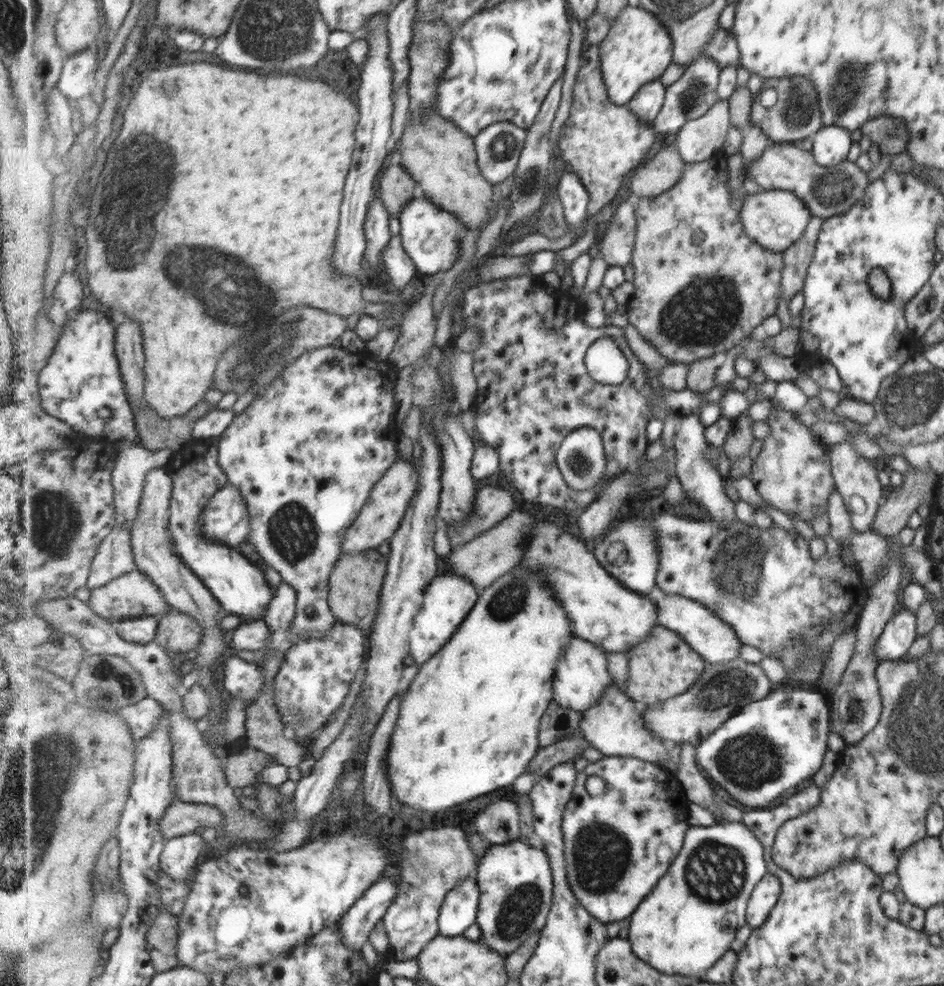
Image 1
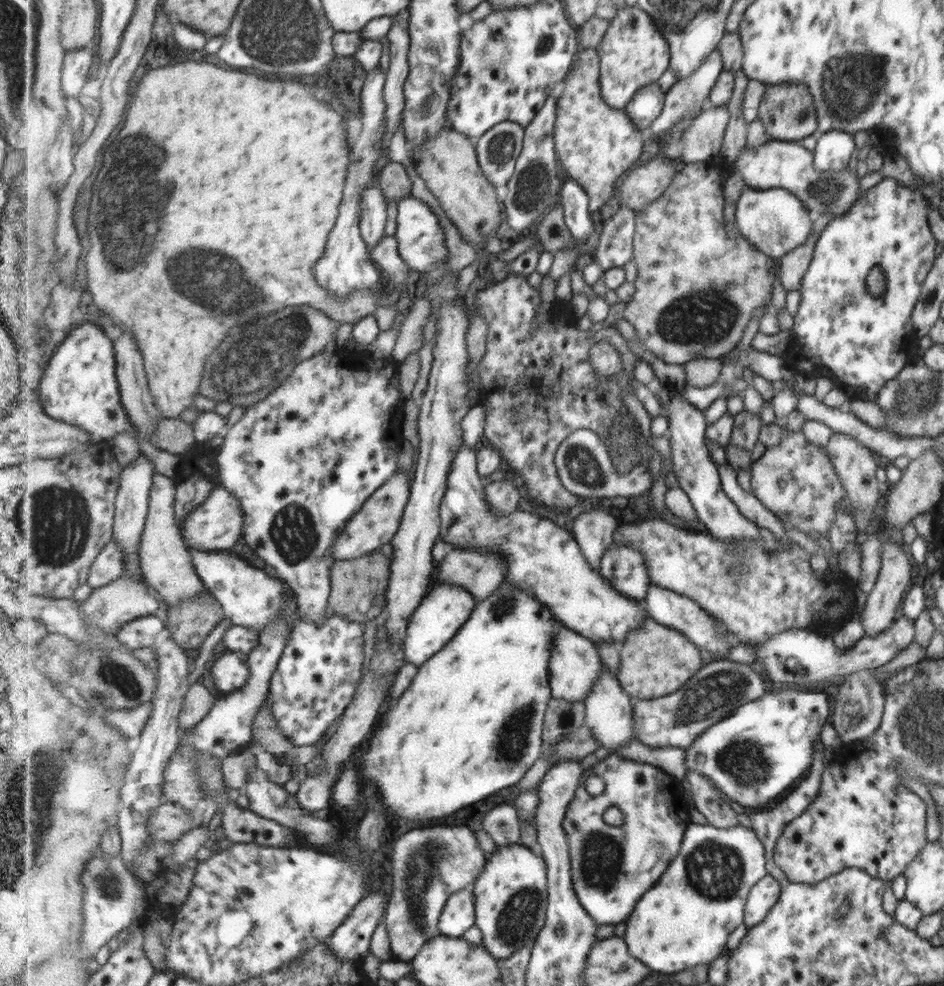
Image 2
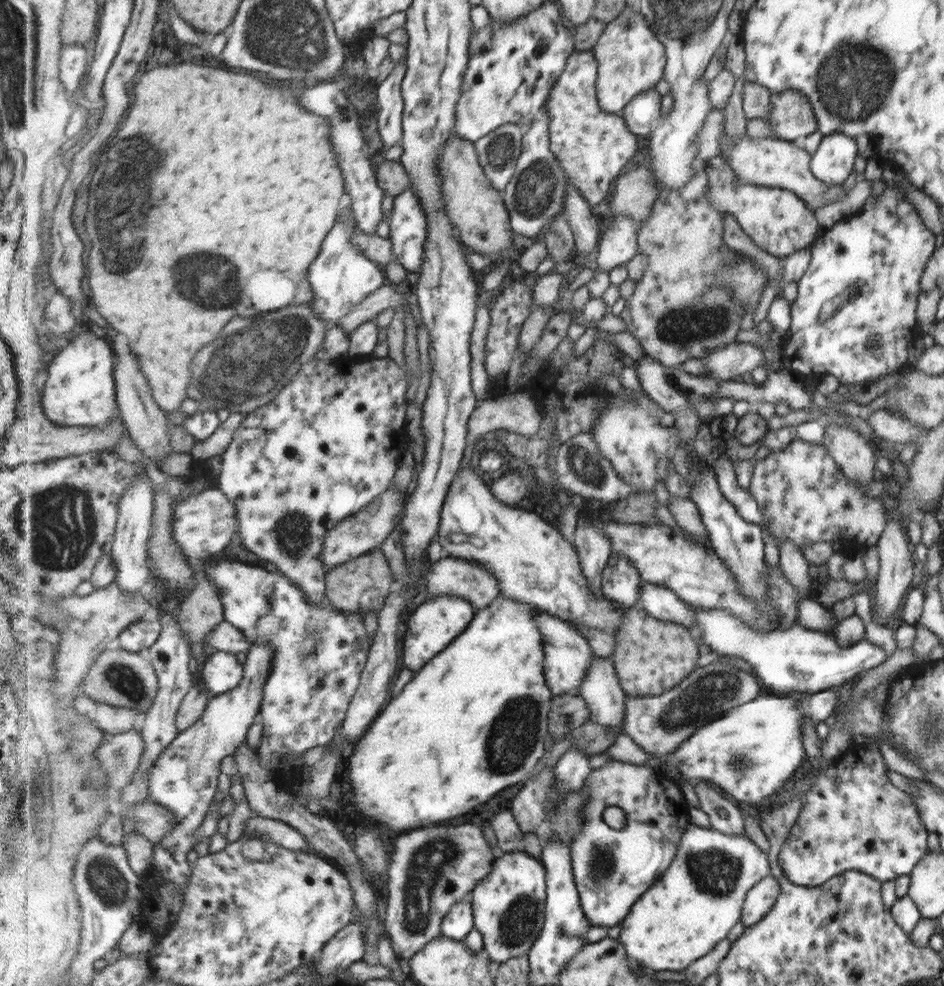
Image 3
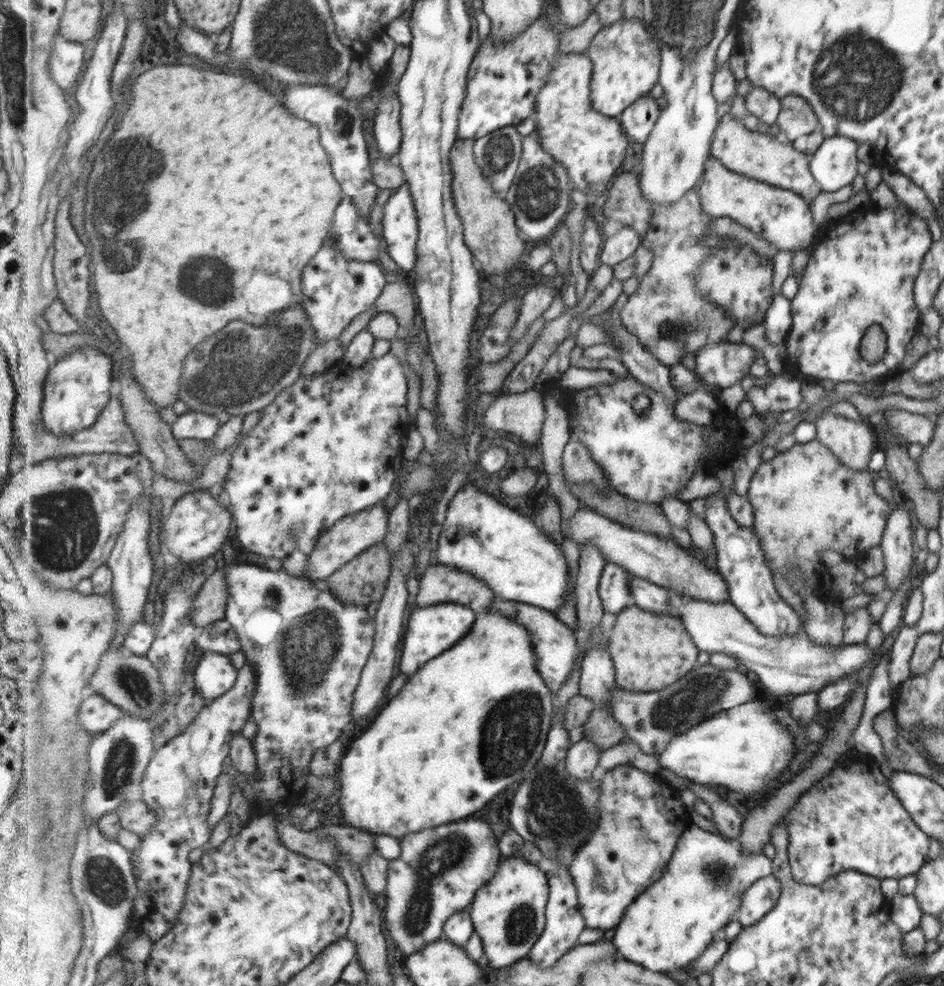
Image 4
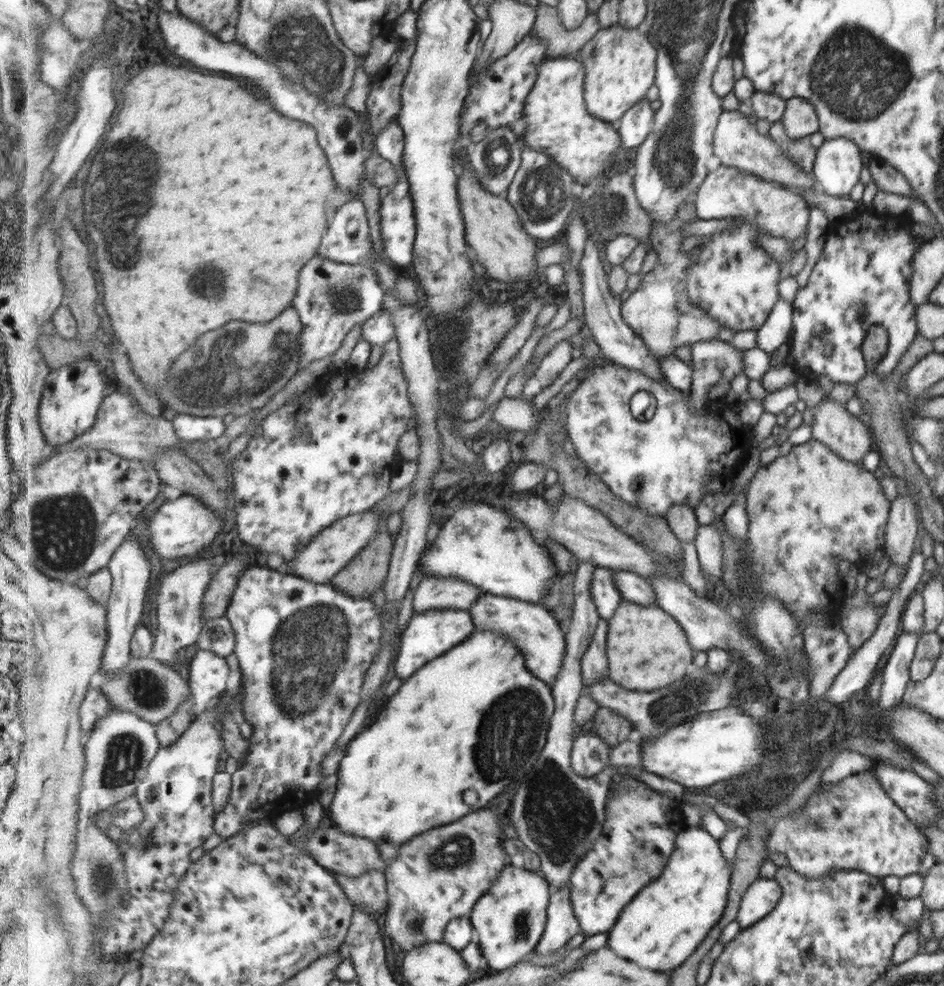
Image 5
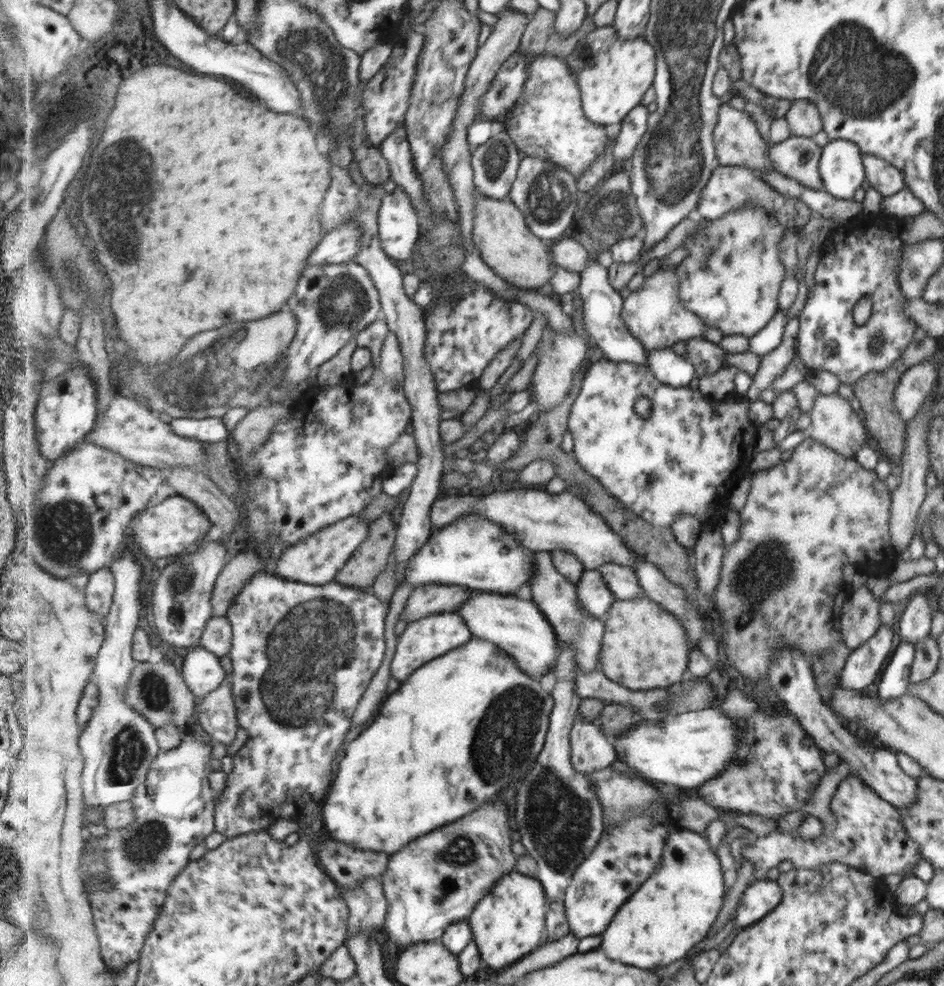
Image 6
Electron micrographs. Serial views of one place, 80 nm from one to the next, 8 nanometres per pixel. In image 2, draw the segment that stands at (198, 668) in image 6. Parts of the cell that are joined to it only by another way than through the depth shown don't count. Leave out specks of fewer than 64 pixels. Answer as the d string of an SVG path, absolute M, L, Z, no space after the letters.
M225 651L220 657L216 657L211 666L211 678L213 684L221 694L235 692L243 688L251 676L247 662L241 662L241 658L232 651Z

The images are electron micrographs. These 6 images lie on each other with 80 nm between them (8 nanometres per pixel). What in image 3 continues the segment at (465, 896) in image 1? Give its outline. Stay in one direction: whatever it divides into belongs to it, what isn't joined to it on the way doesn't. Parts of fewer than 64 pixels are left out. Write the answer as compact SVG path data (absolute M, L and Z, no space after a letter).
M471 898L457 903L457 906L443 920L442 936L457 942L464 942L467 939L475 929L472 904Z

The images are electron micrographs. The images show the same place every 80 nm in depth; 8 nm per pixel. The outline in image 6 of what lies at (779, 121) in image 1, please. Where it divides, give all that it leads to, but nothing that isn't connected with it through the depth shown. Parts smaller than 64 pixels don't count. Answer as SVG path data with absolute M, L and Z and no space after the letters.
M793 101L784 114L790 136L811 137L822 130L817 106L808 101Z

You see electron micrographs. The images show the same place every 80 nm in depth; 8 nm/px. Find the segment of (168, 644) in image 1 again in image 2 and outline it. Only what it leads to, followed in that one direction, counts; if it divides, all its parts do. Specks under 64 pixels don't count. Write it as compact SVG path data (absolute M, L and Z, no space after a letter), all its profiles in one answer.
M206 589L194 602L171 606L165 623L179 646L190 651L200 647L224 617L218 600Z

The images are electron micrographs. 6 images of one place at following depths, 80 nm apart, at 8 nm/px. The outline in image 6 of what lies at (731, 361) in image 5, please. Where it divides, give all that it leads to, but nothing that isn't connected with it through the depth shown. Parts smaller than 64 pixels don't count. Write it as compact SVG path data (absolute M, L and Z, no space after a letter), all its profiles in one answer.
M699 337L690 338L685 344L687 345L687 360L695 371L695 381L703 376L711 376L720 368L728 366L725 362L727 353L718 343Z

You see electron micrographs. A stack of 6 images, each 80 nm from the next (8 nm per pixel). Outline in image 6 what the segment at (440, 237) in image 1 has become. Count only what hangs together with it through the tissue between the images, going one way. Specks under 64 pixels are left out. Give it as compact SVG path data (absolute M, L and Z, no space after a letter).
M401 185L383 197L378 225L383 251L392 259L409 260L423 225L410 194Z

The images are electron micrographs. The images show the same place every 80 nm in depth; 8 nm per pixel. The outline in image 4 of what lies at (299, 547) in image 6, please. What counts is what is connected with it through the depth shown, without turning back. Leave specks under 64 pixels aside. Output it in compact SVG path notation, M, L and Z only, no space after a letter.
M382 501L370 509L363 510L361 513L342 518L341 521L337 521L329 530L325 531L320 536L315 550L310 554L310 563L309 567L307 567L310 580L322 584L326 583L348 562L353 561L355 557L370 549L378 541L383 541L385 534L387 534L387 528L389 528L389 512L385 502Z

